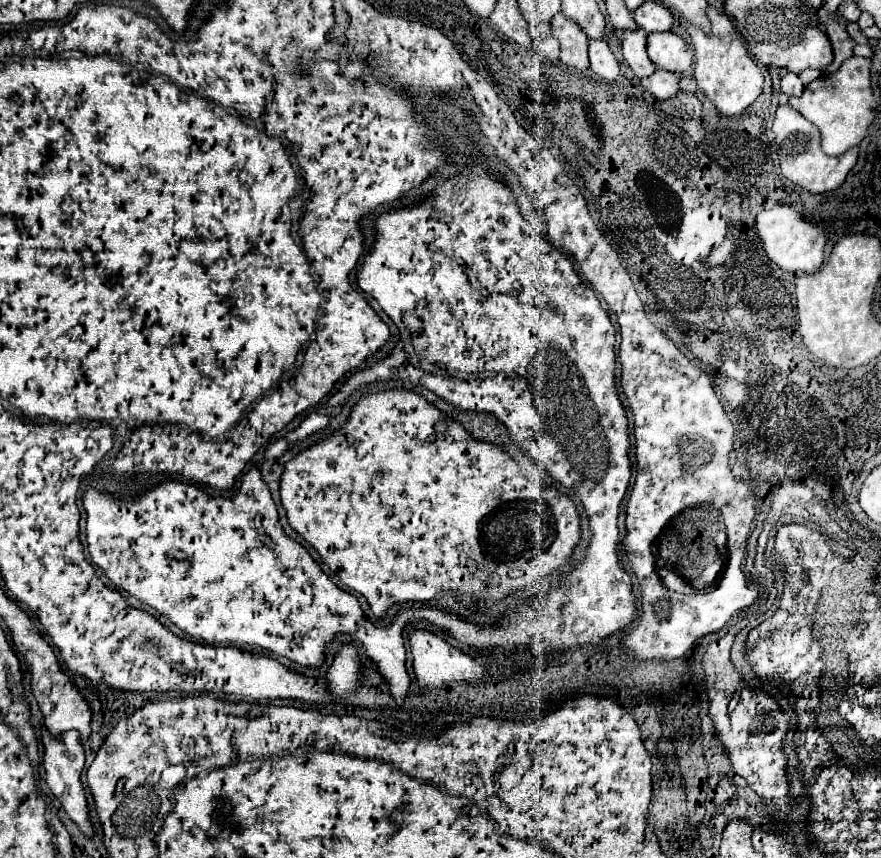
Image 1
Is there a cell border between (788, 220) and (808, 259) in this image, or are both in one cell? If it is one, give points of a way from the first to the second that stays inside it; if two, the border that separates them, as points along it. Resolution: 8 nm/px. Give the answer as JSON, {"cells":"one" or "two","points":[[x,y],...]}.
{"cells":"one","points":[[795,242]]}

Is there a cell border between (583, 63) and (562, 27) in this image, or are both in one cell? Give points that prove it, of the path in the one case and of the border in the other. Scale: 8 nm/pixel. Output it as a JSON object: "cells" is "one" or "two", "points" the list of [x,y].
{"cells":"one","points":[[579,42]]}

